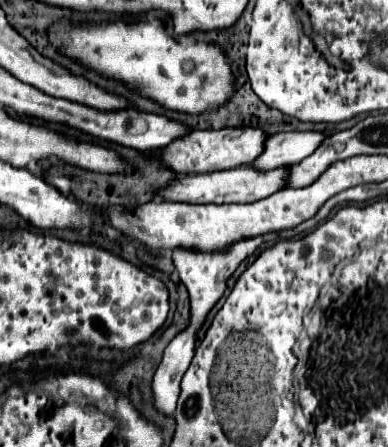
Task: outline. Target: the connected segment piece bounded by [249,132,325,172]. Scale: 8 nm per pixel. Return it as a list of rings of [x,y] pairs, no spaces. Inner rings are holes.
[[[285,132],[275,134],[265,140],[265,148],[257,160],[249,166],[257,170],[275,170],[301,162],[321,144],[325,136],[319,132]]]

